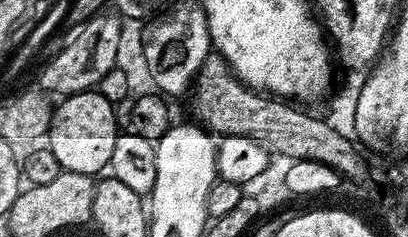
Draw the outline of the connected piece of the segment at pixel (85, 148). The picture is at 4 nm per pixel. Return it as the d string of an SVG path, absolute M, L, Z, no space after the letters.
M91 89L65 97L60 103L61 106L57 105L53 109L52 122L48 126L47 149L54 152L61 171L99 175L99 170L108 166L110 152L114 152L114 140L118 133L113 102Z

